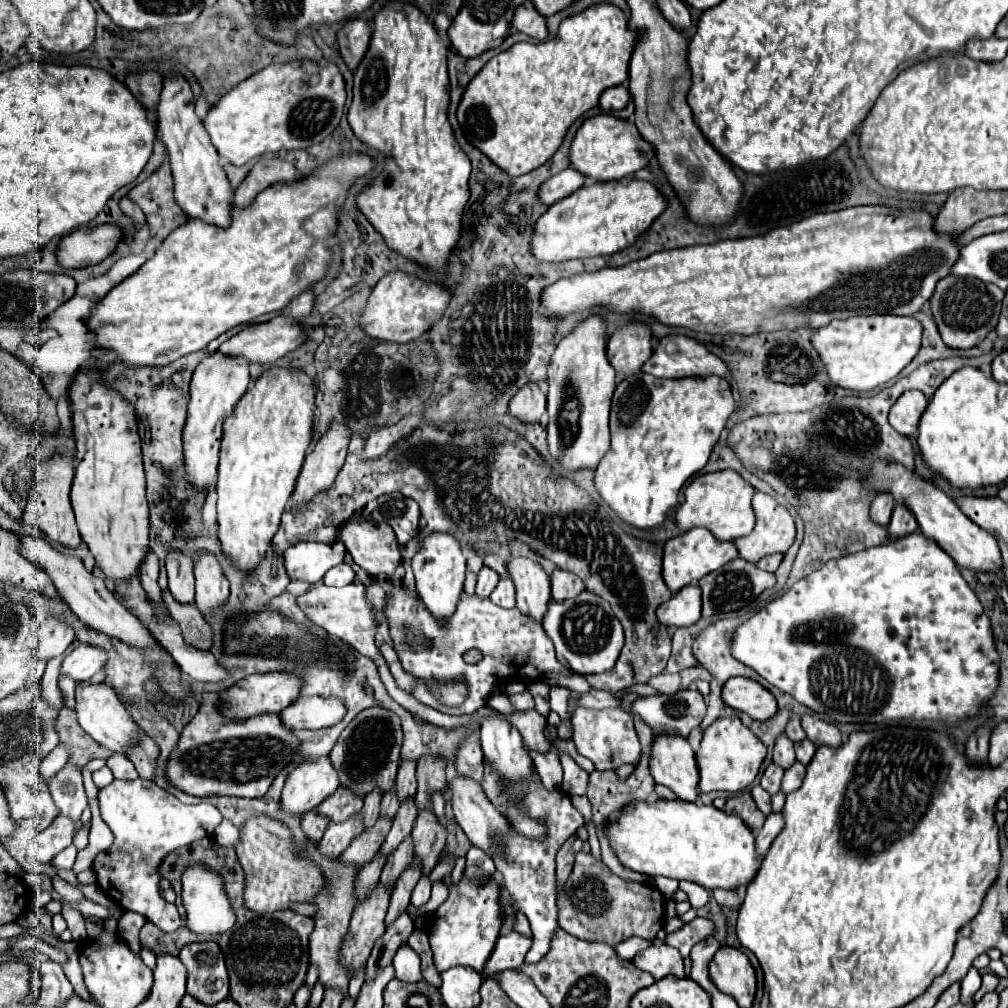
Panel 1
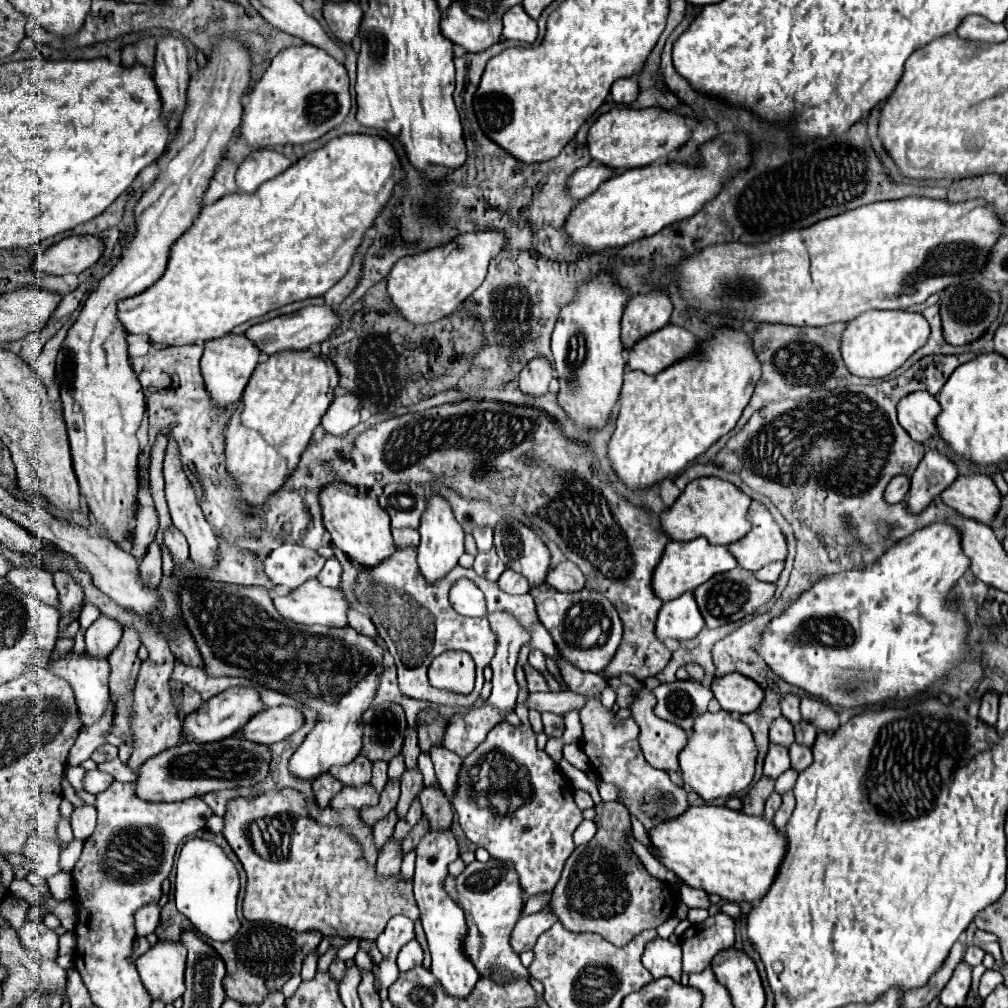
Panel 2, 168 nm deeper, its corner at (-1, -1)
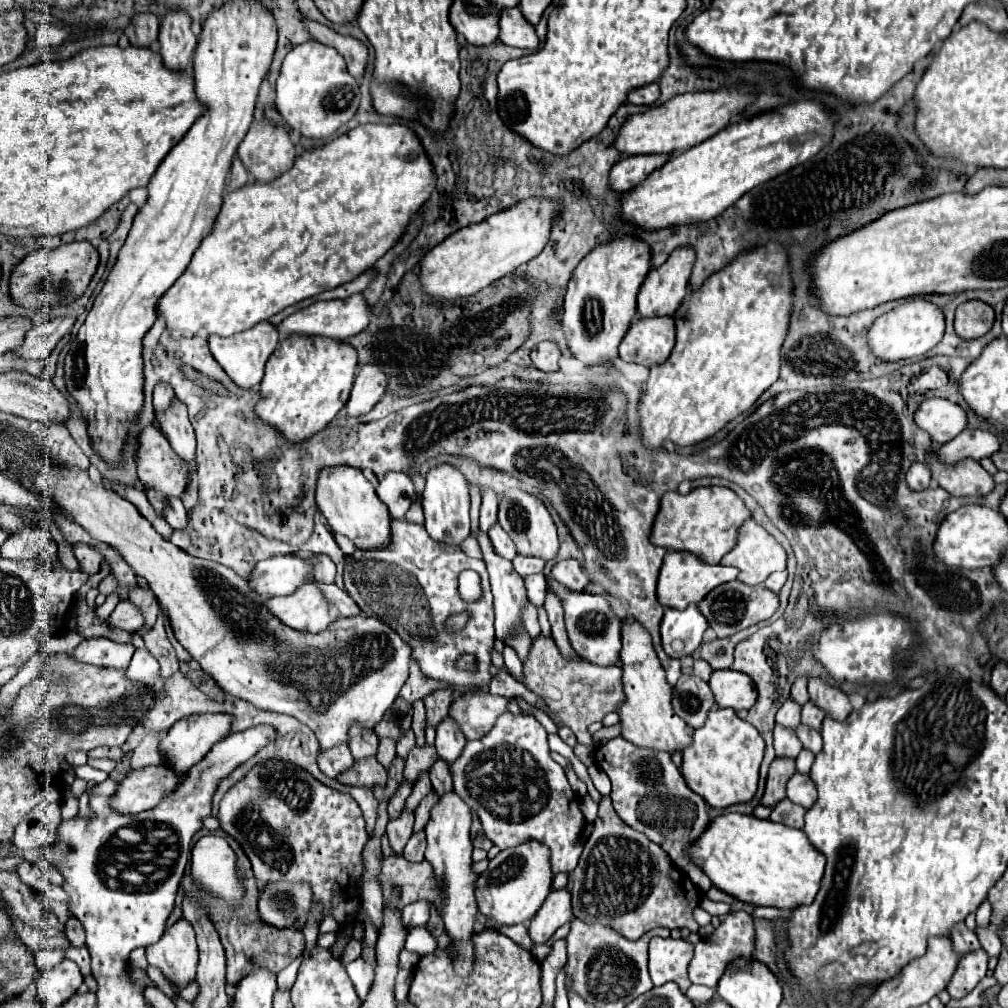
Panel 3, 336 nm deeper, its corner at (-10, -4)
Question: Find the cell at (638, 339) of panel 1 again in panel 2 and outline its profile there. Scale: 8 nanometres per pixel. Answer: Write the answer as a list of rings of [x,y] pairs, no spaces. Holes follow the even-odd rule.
[[[648,292],[634,296],[624,308],[622,316],[622,346],[630,350],[650,332],[656,332],[668,324],[672,304],[666,292]]]

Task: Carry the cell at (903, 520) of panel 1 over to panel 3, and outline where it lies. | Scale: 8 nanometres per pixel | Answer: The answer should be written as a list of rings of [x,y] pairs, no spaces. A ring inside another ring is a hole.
[[[965,429],[955,439],[947,441],[939,447],[939,457],[943,463],[951,465],[951,463],[957,463],[965,457],[979,461],[983,457],[991,457],[999,449],[1001,449],[999,439],[991,431]]]

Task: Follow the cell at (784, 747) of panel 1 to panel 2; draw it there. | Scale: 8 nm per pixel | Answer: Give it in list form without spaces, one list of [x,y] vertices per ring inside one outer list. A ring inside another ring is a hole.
[[[784,716],[770,724],[770,742],[784,748],[790,748],[790,744],[794,744],[794,726]]]

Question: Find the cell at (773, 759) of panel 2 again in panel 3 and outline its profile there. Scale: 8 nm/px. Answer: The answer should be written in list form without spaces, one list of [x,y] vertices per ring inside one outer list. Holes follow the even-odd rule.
[[[775,723],[773,737],[775,737],[775,753],[777,753],[777,757],[795,759],[799,755],[799,751],[803,749],[803,745],[799,743],[799,737],[795,735],[795,731],[787,729],[787,727],[779,725],[779,723]]]

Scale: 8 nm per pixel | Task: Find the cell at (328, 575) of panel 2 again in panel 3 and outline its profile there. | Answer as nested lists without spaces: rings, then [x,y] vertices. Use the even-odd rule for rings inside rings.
[[[313,555],[313,557],[309,557],[309,563],[313,567],[315,581],[321,581],[321,583],[335,581],[335,563],[327,555]]]

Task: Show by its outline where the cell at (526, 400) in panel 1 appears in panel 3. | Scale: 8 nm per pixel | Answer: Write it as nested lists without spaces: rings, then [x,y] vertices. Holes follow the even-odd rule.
[[[541,341],[539,345],[535,345],[531,349],[533,365],[541,371],[557,371],[559,369],[559,357],[561,357],[559,345],[553,341]]]

